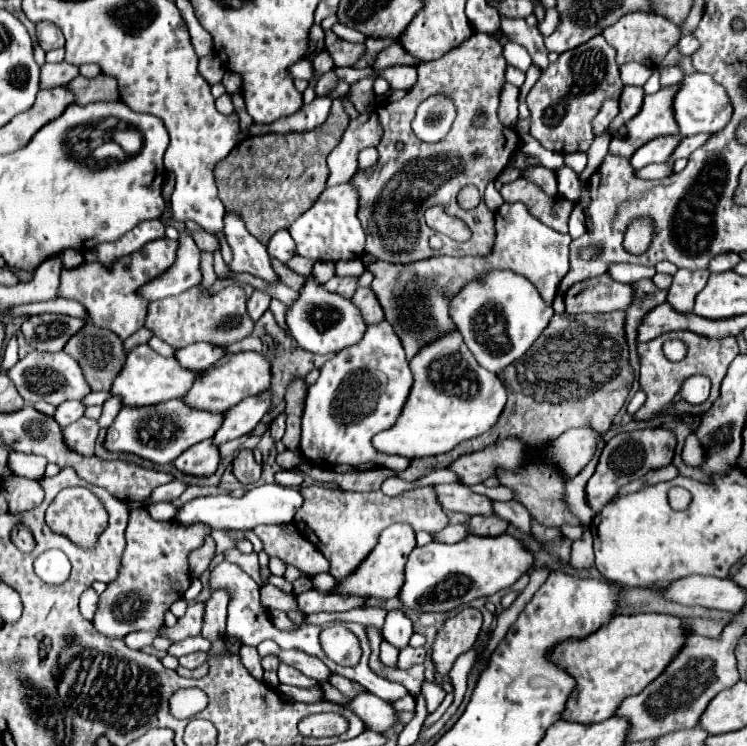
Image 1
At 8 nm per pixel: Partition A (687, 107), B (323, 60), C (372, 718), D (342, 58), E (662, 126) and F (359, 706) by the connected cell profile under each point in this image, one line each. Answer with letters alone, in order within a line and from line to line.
A
B
C F
D
E

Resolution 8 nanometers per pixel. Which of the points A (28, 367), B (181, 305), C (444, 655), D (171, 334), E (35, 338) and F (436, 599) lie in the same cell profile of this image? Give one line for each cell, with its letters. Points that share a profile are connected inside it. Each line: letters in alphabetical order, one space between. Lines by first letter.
A
B D
C
E
F

